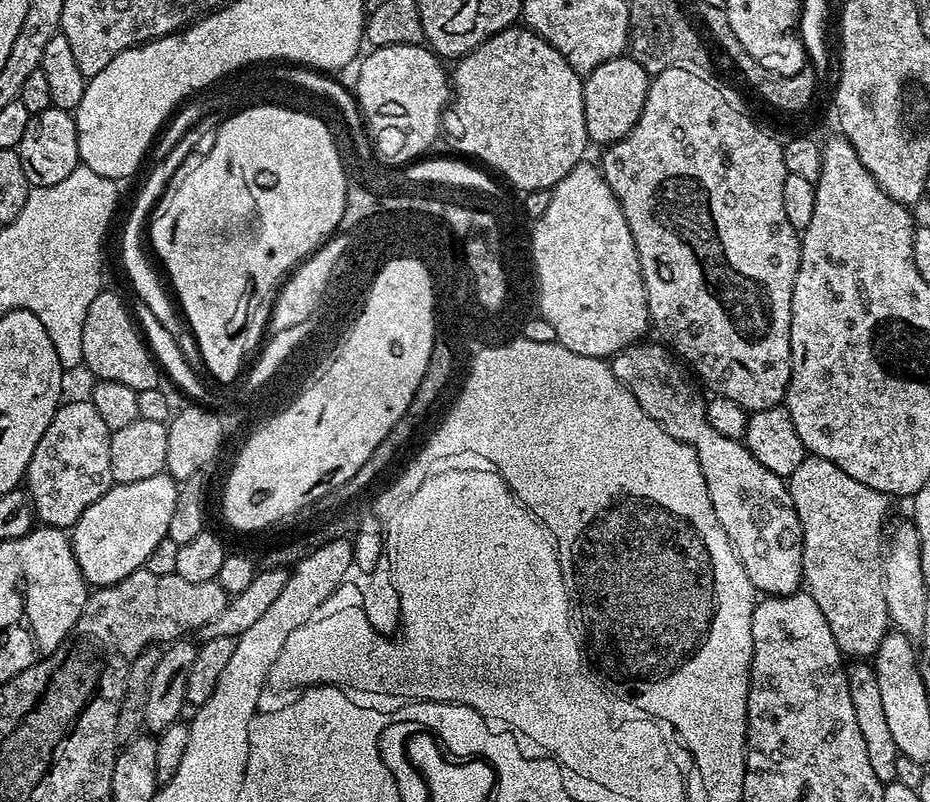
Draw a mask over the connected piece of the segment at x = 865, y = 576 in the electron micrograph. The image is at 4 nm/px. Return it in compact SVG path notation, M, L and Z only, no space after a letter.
M811 454L805 455L802 466L787 477L786 483L802 526L802 580L806 590L814 602L818 602L818 610L826 614L830 634L834 634L834 642L838 642L845 657L875 657L880 643L890 631L882 571L882 545L886 540L884 523L888 520L890 498L884 492L862 486L858 478L850 478L850 474L846 474L846 470L838 470L834 462L826 462L826 458Z

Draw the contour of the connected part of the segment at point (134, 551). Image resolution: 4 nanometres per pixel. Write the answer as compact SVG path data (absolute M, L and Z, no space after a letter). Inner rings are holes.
M162 471L154 478L142 478L142 482L113 483L109 492L102 494L102 498L94 502L94 506L85 510L82 518L78 518L78 522L70 529L70 539L74 558L89 585L104 588L108 584L117 584L122 578L145 567L151 551L158 542L167 537L170 518L174 515L177 491L177 481L173 480L167 471Z

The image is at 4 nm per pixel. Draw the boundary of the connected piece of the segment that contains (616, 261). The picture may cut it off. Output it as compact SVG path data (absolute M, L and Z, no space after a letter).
M588 163L573 166L570 174L566 174L566 178L562 178L551 189L550 206L546 206L546 214L535 221L533 228L536 229L530 232L530 238L536 242L536 260L540 272L539 315L550 322L550 326L554 326L557 344L574 354L603 360L637 343L643 337L640 335L649 331L650 321L630 226L626 226L622 206L599 167L595 163Z

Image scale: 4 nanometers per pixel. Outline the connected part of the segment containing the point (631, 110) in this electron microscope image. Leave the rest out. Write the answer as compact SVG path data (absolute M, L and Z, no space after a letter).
M631 55L615 56L583 77L584 113L589 141L607 146L626 138L642 114L650 83L650 74Z

